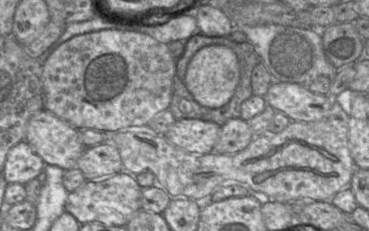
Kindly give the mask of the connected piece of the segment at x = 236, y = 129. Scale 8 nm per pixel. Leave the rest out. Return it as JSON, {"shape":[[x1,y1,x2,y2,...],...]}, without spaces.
{"shape":[[234,118,221,125,218,140,212,150,217,154,235,154,245,149,255,138,247,121]]}

